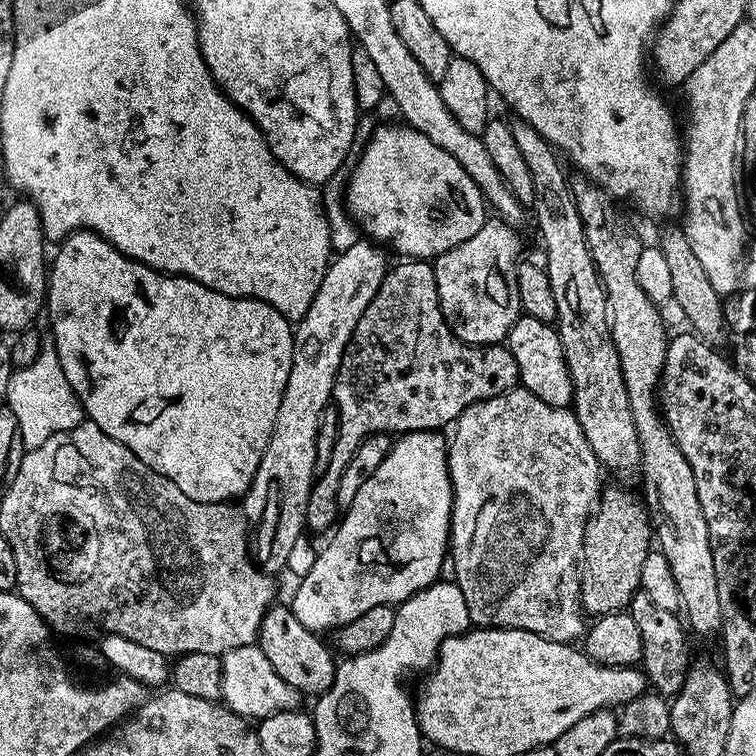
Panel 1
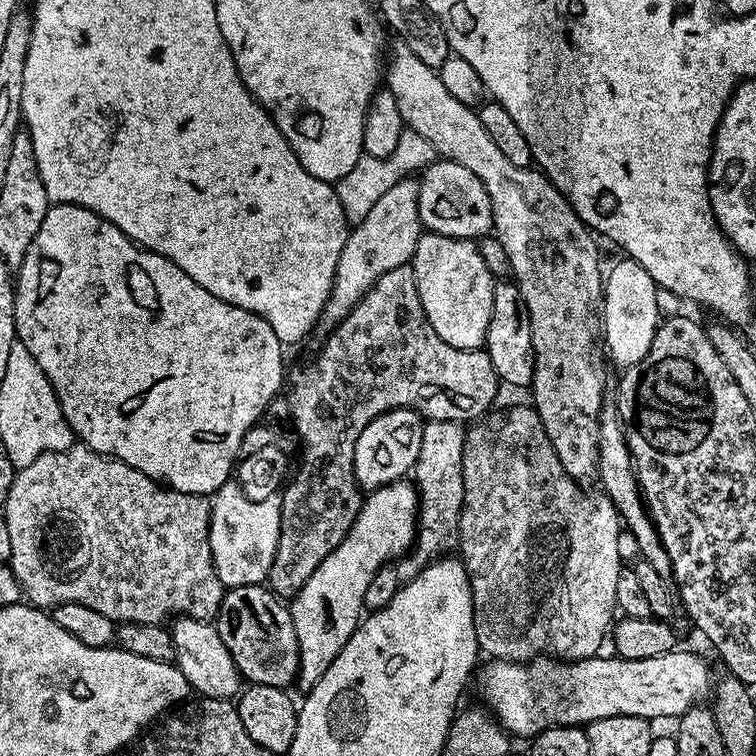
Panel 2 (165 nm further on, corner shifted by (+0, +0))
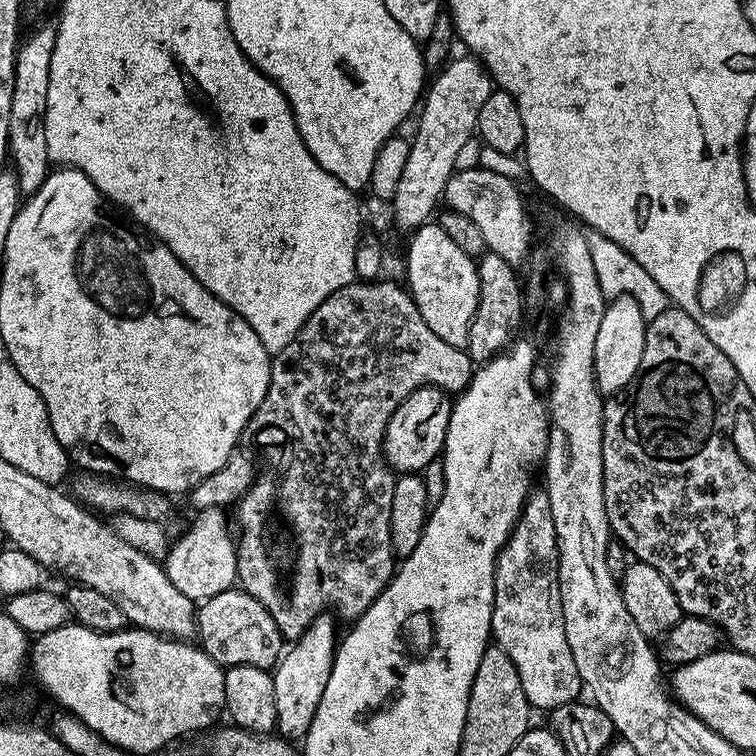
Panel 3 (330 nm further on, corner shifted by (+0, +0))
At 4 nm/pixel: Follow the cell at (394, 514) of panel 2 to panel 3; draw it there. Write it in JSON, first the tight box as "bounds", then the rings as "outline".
{"bounds":[271,614,338,738],"outline":[[[328,614],[314,618],[314,622],[310,622],[308,629],[281,655],[280,663],[276,665],[271,673],[274,684],[274,700],[277,702],[276,728],[279,735],[285,738],[303,738],[310,730],[310,722],[314,722],[314,710],[318,710],[322,690],[326,690],[326,682],[330,682],[330,670],[336,657],[338,632],[336,636],[335,623],[337,624],[337,621]]]}

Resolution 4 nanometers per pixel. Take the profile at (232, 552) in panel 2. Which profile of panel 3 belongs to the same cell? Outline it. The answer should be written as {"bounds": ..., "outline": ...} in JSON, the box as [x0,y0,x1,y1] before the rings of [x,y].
{"bounds":[162,508,237,602],"outline":[[[219,508],[196,512],[196,521],[184,532],[180,541],[173,543],[168,555],[163,557],[162,567],[170,582],[193,602],[203,602],[222,594],[237,583],[236,545],[234,532],[228,529],[228,520]]]}

